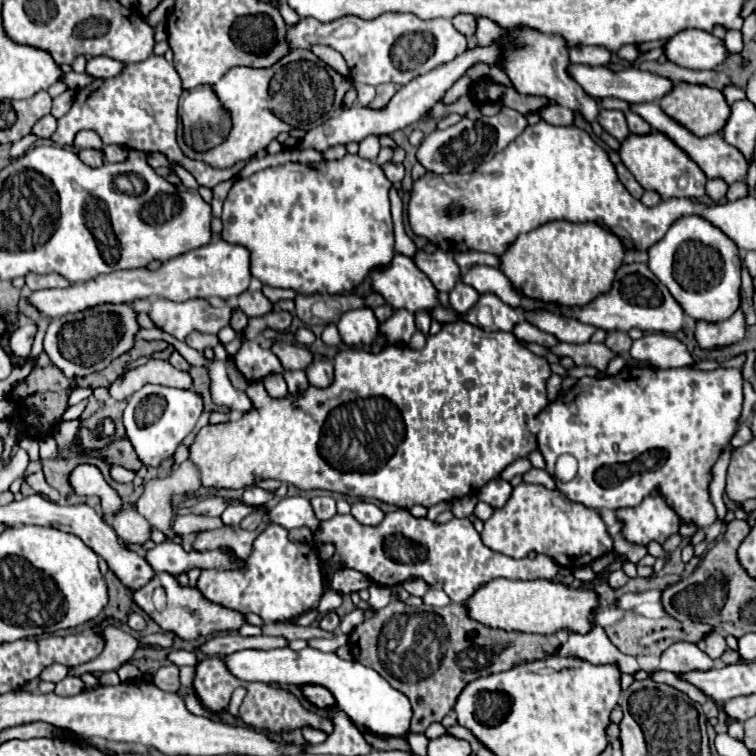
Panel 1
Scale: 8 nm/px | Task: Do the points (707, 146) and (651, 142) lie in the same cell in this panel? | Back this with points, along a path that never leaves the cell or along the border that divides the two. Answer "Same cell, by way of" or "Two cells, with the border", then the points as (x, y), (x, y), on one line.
Two cells, with the border (653, 130), (666, 133), (680, 149), (688, 153), (698, 164), (698, 167), (704, 171), (705, 176), (709, 180)

